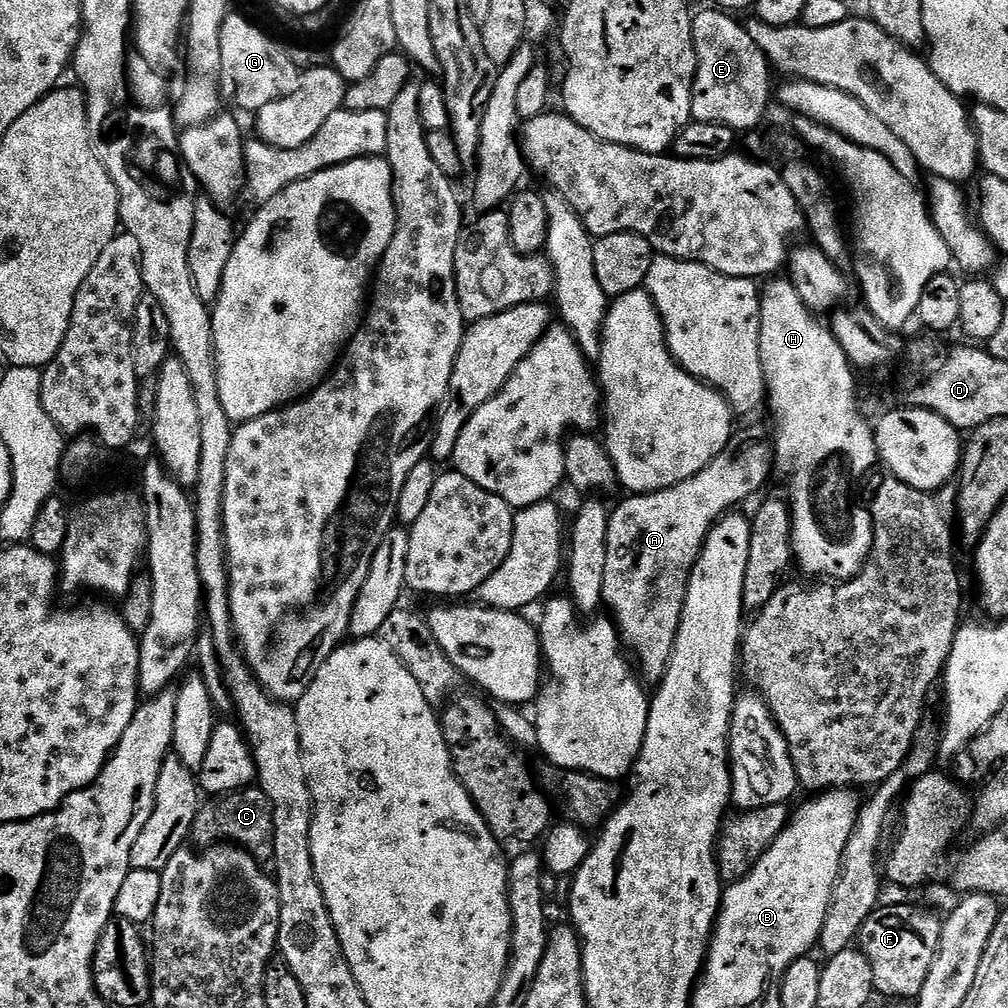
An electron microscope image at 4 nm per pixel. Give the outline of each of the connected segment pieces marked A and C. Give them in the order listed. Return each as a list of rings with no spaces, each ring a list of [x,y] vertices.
[[[744,428],[733,431],[730,442],[726,442],[726,446],[722,450],[722,454],[718,454],[718,458],[711,460],[705,468],[698,470],[698,474],[694,474],[690,478],[686,478],[686,482],[678,482],[669,488],[663,488],[657,492],[642,492],[639,494],[629,495],[629,500],[621,502],[617,508],[613,507],[610,512],[610,530],[608,531],[608,541],[606,542],[606,582],[604,583],[604,602],[603,607],[610,613],[611,619],[616,625],[616,631],[620,633],[620,639],[627,651],[634,657],[635,663],[638,665],[638,672],[645,681],[659,682],[664,676],[664,671],[668,668],[668,659],[672,657],[674,650],[674,642],[678,634],[678,626],[682,618],[682,610],[686,602],[686,590],[688,589],[688,573],[694,570],[696,559],[700,557],[700,552],[704,548],[704,543],[708,537],[708,532],[713,524],[717,524],[720,519],[728,515],[729,512],[739,509],[743,500],[748,500],[764,483],[768,480],[768,475],[774,472],[774,440],[764,428]]]
[[[249,786],[238,792],[227,792],[225,796],[205,799],[192,823],[190,840],[193,845],[200,844],[196,846],[231,842],[246,849],[258,861],[274,861],[274,818],[266,794],[258,786]]]

